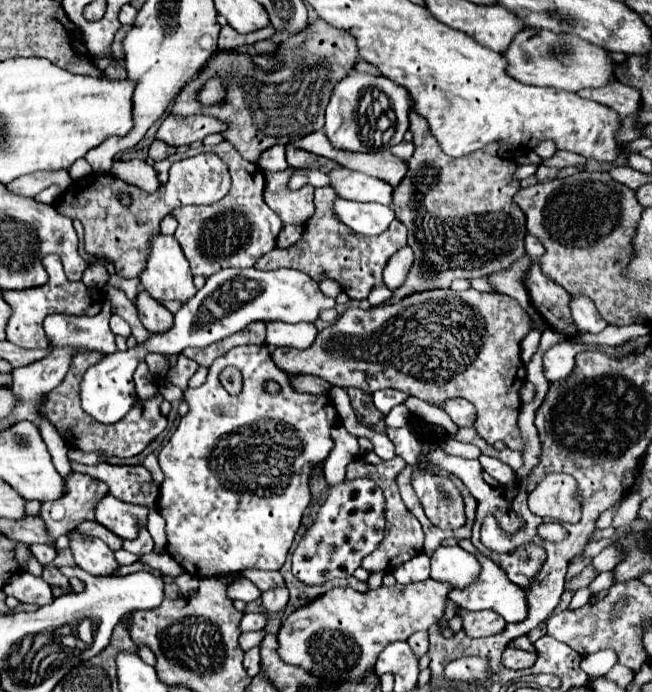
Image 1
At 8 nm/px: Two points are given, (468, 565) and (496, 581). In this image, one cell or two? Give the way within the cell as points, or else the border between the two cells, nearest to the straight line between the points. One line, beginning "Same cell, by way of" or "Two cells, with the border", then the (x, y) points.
Two cells, with the border (451, 590), (466, 590), (469, 586), (473, 586), (481, 575), (482, 570), (477, 555), (471, 554), (458, 545)

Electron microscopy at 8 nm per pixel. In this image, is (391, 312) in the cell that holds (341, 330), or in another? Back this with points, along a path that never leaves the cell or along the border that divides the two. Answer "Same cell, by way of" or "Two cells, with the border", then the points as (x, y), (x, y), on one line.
Same cell, by way of (367, 330)

